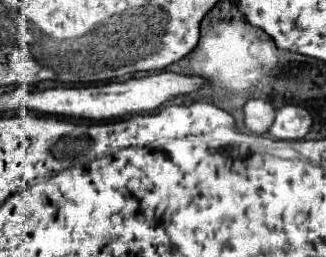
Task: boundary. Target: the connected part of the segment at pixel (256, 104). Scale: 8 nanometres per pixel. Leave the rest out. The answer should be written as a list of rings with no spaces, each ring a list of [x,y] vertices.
[[[249,99],[243,105],[243,121],[245,127],[253,133],[265,133],[273,121],[275,107],[263,99]]]

